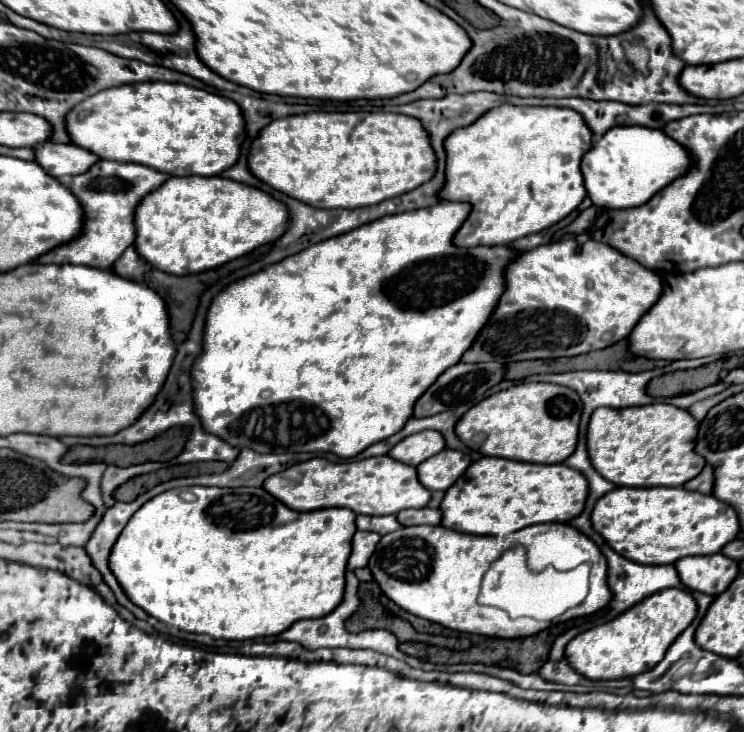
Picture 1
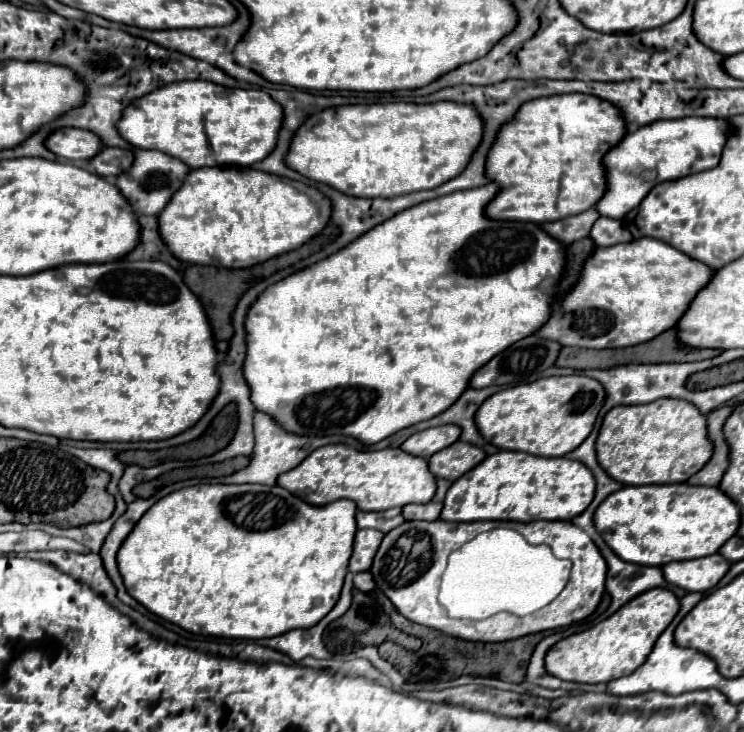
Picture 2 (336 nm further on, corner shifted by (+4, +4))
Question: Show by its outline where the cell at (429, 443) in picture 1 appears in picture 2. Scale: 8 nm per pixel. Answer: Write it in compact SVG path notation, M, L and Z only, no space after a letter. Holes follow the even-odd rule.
M439 425L439 427L431 427L425 431L419 431L415 435L411 435L401 449L409 455L417 455L423 459L429 459L433 453L445 449L447 445L455 443L459 439L461 431L455 425Z

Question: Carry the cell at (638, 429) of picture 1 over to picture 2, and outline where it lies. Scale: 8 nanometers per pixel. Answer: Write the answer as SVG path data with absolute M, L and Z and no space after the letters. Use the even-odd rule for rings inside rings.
M657 399L643 405L621 405L613 407L601 425L597 443L599 465L623 485L650 485L685 483L711 459L713 445L707 439L707 419L701 411L685 399Z

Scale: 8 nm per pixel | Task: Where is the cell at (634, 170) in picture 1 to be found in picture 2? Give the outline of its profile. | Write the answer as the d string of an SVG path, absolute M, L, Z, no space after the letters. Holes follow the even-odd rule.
M673 119L643 125L635 131L629 131L619 145L615 145L605 157L605 195L597 201L595 209L603 217L623 219L631 209L647 197L647 193L663 181L681 179L691 173L707 171L719 165L721 149L727 139L727 121L725 119Z

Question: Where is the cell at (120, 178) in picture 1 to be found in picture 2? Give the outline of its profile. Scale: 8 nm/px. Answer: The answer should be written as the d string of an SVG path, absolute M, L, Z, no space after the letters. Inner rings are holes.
M137 151L131 169L121 173L115 179L115 185L119 187L121 195L129 201L135 215L159 215L171 195L181 187L187 173L189 167L171 155L165 155L161 151Z

